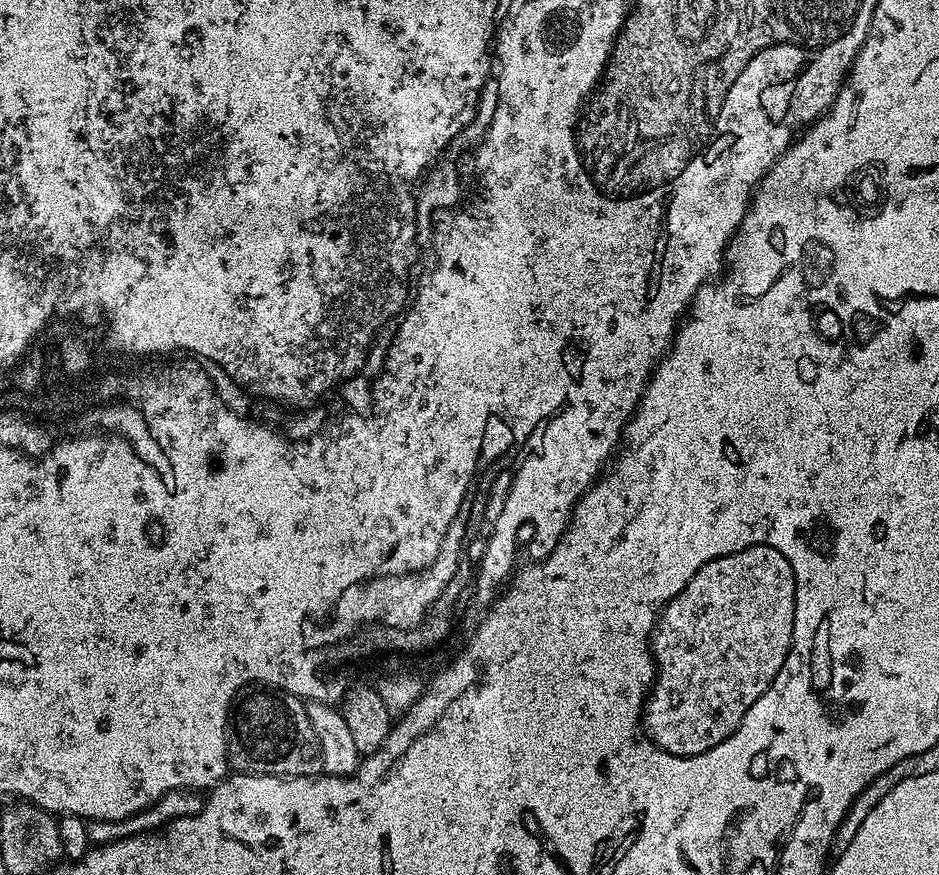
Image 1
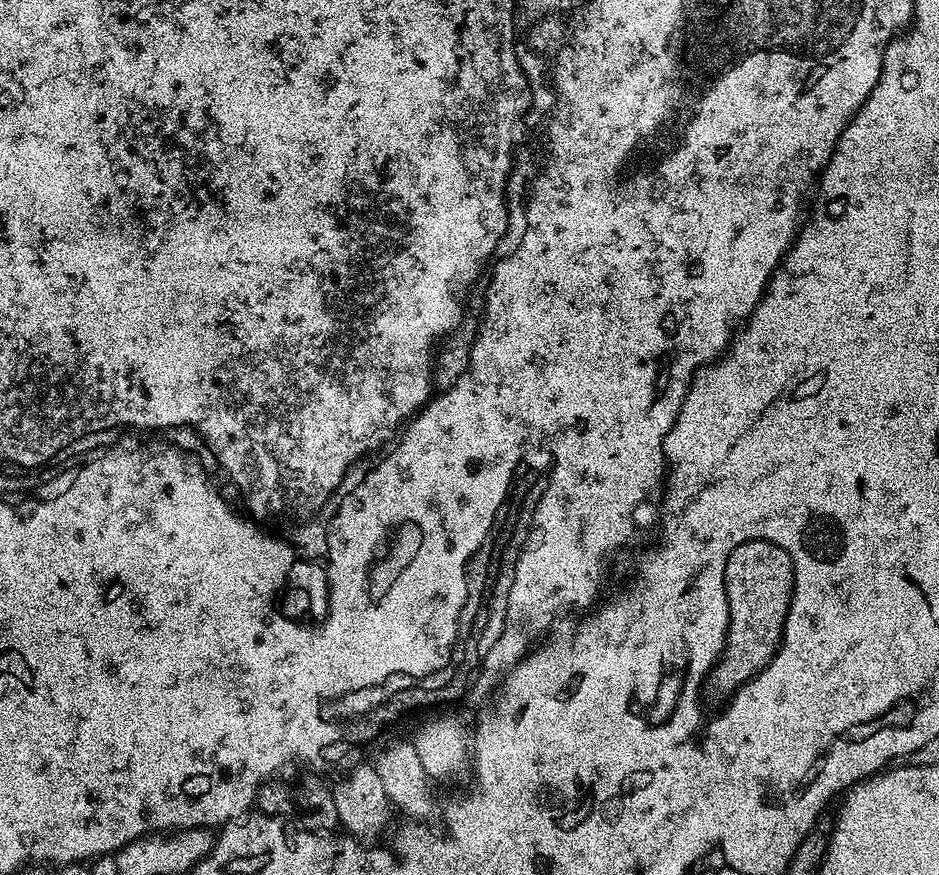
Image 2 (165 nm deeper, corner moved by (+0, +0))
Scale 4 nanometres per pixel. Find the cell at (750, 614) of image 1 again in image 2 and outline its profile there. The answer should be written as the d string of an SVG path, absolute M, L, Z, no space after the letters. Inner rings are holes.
M751 540L730 554L724 571L728 599L728 637L724 652L710 673L710 688L724 698L731 697L749 684L771 664L784 640L784 623L796 588L796 568L790 554L765 540Z

